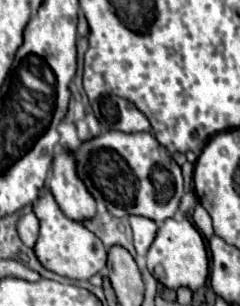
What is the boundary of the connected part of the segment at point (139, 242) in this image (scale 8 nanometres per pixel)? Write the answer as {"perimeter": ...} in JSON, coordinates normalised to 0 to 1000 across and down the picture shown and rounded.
{"perimeter":[[[542,703],[542,735],[550,735],[550,761],[558,761],[558,807],[575,833],[608,833],[617,807],[633,801],[642,775],[650,775],[650,722],[633,716],[600,716],[583,703]]]}

